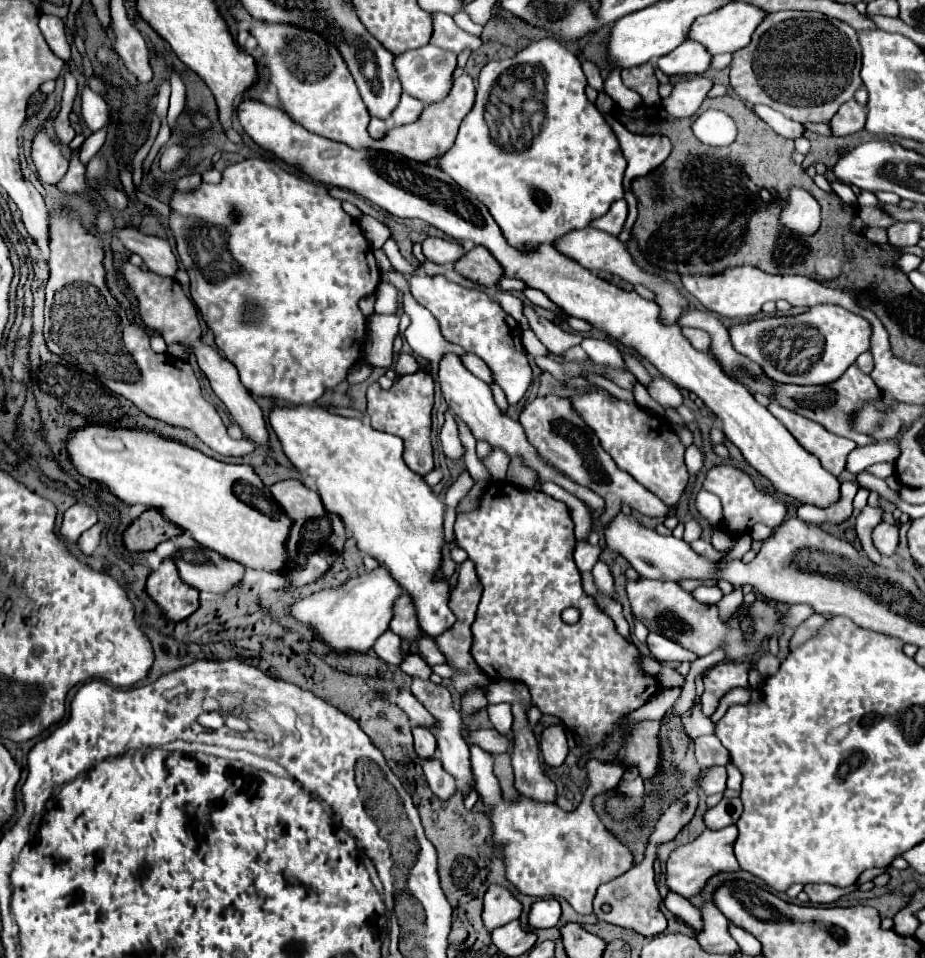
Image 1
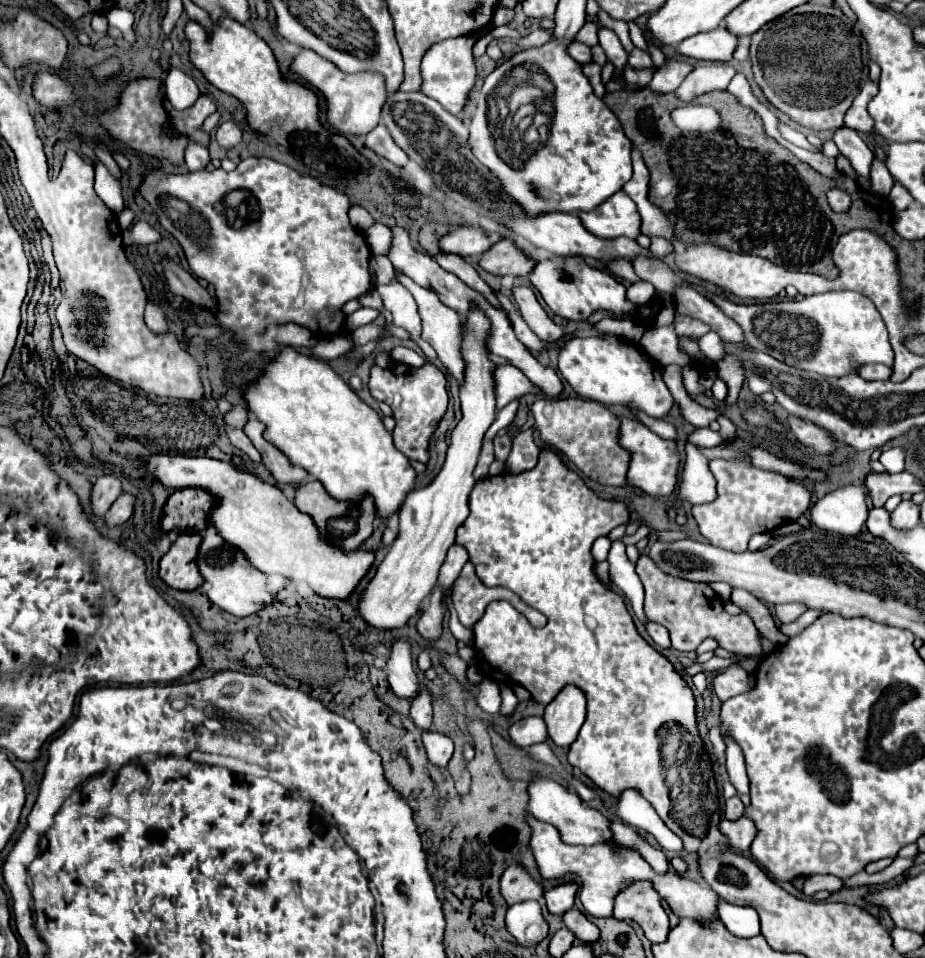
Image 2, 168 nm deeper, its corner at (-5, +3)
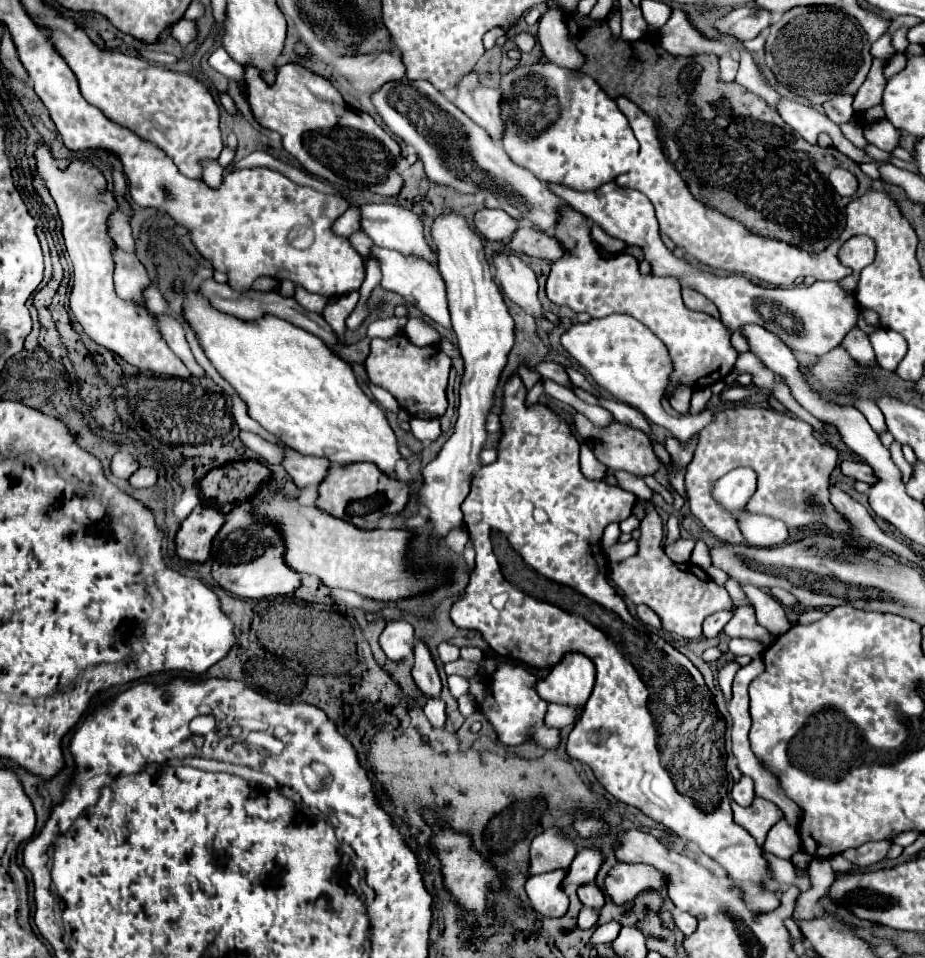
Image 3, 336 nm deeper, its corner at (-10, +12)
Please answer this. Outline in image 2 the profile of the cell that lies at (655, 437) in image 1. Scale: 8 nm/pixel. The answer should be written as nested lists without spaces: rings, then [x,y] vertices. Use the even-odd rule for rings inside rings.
[[[620,419],[620,421],[622,421],[620,443],[624,449],[628,449],[632,453],[630,469],[628,469],[630,485],[640,487],[654,497],[668,497],[676,487],[676,471],[678,471],[678,463],[680,463],[676,443],[662,439],[660,435],[652,433],[648,427],[644,427],[638,421],[632,421],[632,419]]]

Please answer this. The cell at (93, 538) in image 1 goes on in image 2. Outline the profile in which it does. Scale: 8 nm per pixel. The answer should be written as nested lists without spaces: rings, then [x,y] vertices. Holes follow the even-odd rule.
[[[122,493],[114,503],[112,507],[106,511],[106,523],[108,525],[122,525],[124,521],[130,519],[130,515],[134,513],[134,503],[136,503],[136,497],[132,493]]]

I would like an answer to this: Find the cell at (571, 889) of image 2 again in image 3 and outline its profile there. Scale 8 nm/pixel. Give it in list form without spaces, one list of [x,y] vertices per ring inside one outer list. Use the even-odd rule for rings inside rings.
[[[585,848],[585,850],[577,852],[577,856],[575,856],[575,860],[573,860],[561,888],[565,890],[571,884],[575,884],[575,886],[591,884],[595,880],[595,874],[597,874],[601,862],[603,862],[603,856],[595,848]]]

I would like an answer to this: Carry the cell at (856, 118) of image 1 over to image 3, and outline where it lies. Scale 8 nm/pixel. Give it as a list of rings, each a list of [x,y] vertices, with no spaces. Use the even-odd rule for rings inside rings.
[[[873,58],[873,66],[869,70],[869,76],[867,80],[863,82],[863,86],[859,88],[855,100],[853,100],[853,110],[855,112],[865,112],[865,110],[871,110],[875,106],[879,106],[881,102],[881,96],[883,96],[883,88],[885,88],[885,74],[883,74],[883,68],[885,68],[887,60],[883,58]]]

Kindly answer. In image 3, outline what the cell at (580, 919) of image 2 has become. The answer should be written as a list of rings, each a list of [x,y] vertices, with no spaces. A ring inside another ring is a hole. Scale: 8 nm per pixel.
[[[591,884],[589,886],[581,886],[577,890],[577,896],[579,896],[583,906],[593,908],[593,910],[601,910],[603,904],[605,904],[605,894],[597,886],[591,886]]]

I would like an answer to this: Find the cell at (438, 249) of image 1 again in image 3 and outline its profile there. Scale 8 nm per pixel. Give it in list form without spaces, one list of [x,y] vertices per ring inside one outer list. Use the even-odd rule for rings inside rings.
[[[483,208],[475,212],[473,226],[485,240],[509,240],[517,228],[517,222],[513,222],[503,210]]]

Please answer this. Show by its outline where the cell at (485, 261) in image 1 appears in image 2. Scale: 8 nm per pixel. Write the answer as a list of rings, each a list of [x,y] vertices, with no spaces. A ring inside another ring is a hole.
[[[500,239],[480,257],[480,267],[492,275],[530,275],[536,259],[524,255],[514,241]]]

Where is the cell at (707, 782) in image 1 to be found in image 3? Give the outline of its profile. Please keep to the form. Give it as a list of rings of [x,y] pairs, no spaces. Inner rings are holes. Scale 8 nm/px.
[[[729,662],[721,672],[719,672],[719,684],[721,684],[721,690],[723,690],[723,696],[725,696],[725,702],[729,704],[731,700],[731,682],[733,682],[733,676],[739,668],[735,666],[735,662]]]

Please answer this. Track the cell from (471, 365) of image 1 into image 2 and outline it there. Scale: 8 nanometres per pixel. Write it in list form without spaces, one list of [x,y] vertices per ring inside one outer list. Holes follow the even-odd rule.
[[[500,365],[494,371],[494,379],[496,379],[496,391],[498,391],[498,409],[502,409],[508,401],[514,401],[526,393],[544,395],[544,391],[532,385],[532,381],[514,365]]]

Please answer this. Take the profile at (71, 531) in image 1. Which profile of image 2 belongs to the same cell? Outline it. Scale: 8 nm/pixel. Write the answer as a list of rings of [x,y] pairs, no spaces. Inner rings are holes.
[[[102,475],[92,489],[94,515],[104,515],[120,493],[122,493],[122,481],[116,475]]]

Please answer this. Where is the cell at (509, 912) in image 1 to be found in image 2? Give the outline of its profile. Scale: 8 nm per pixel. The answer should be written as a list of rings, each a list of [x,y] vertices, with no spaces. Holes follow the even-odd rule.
[[[510,865],[500,881],[502,895],[508,905],[526,901],[526,899],[540,899],[544,895],[544,885],[538,883],[524,867]]]

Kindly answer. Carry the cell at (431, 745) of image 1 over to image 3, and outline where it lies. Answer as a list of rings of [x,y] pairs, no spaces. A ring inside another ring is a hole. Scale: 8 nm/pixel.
[[[423,642],[415,644],[415,666],[413,666],[413,678],[417,688],[427,696],[427,698],[439,698],[441,696],[441,678],[437,674],[435,662],[425,648]]]

